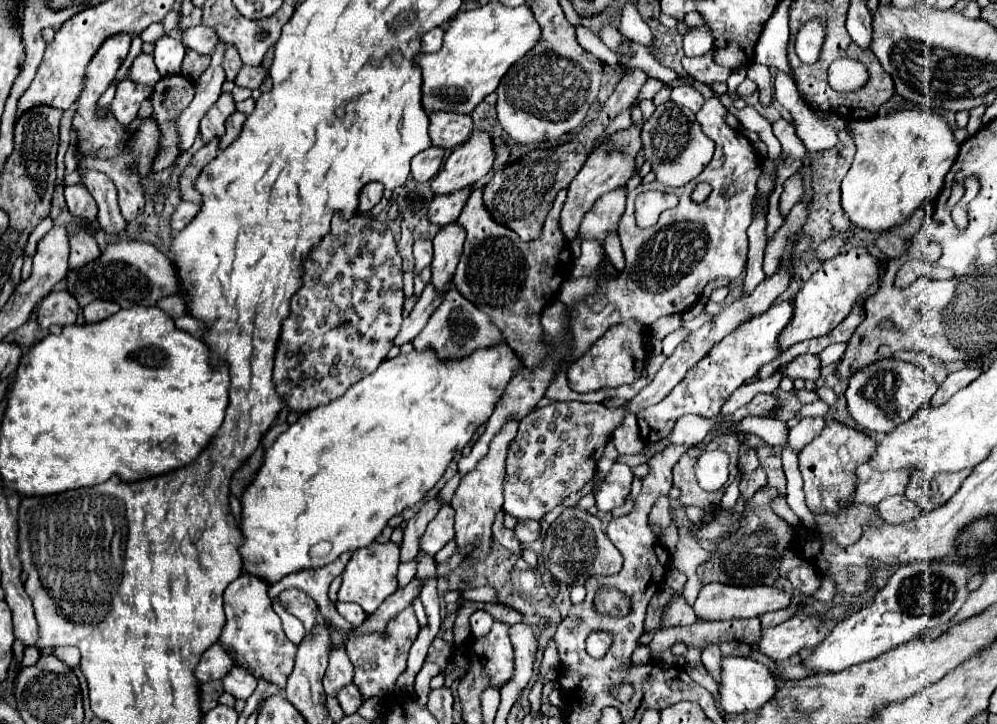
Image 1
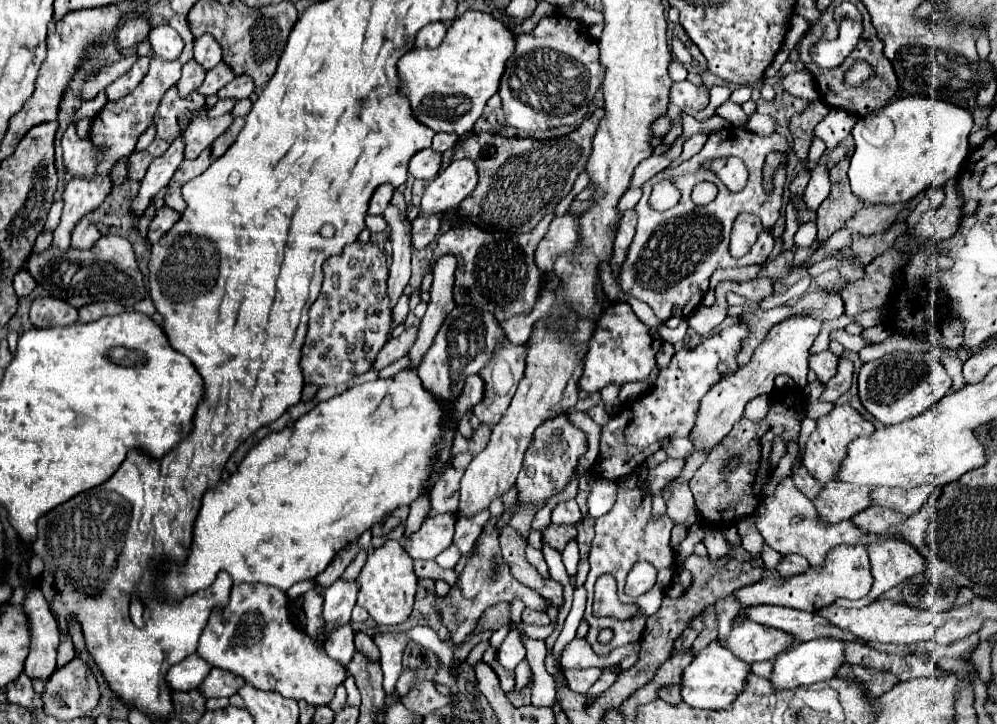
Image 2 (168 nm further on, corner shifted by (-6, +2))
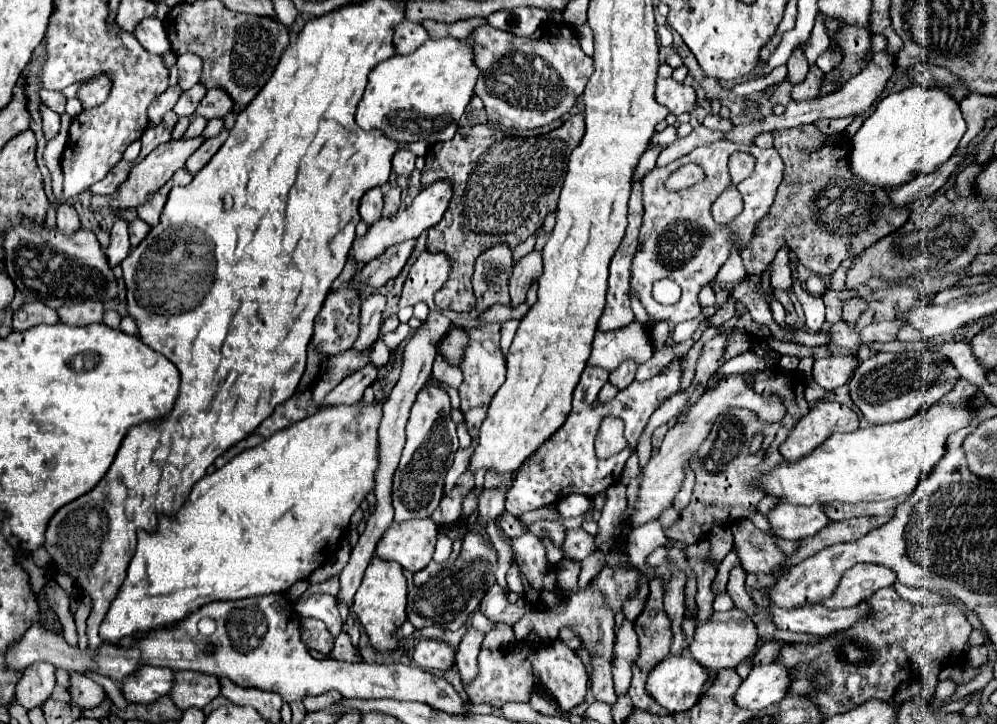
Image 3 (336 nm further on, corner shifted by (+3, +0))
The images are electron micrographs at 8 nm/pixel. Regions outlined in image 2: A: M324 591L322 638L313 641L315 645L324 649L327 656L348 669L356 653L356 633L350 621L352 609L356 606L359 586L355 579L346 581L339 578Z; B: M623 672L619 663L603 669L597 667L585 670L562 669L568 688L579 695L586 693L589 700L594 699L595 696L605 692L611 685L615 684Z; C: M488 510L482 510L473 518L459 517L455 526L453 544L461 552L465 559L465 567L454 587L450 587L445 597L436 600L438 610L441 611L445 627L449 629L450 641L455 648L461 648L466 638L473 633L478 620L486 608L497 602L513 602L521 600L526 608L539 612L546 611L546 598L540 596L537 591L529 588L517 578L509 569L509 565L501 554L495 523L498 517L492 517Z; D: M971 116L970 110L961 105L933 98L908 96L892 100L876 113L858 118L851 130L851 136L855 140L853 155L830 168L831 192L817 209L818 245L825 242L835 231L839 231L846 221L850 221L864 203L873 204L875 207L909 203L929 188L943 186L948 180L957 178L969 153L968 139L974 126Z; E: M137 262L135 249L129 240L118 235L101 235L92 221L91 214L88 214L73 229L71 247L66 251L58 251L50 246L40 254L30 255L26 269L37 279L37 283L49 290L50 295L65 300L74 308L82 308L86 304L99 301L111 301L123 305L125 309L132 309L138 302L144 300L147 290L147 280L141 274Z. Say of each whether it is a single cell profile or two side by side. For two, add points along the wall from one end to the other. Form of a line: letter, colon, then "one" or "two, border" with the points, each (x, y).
A: two, border (349, 623), (341, 624), (324, 642), (324, 648)
B: two, border (602, 669), (594, 681), (587, 692)
C: two, border (491, 516), (482, 527), (471, 547), (469, 555), (464, 558)
D: two, border (850, 159), (847, 170), (849, 186), (863, 203)
E: two, border (102, 235), (90, 248), (79, 249), (71, 247)

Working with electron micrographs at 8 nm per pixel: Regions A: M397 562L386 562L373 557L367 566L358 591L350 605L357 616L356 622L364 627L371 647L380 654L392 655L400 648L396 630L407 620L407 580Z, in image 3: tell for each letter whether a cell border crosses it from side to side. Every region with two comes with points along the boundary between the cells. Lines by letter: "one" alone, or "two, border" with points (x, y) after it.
A: one

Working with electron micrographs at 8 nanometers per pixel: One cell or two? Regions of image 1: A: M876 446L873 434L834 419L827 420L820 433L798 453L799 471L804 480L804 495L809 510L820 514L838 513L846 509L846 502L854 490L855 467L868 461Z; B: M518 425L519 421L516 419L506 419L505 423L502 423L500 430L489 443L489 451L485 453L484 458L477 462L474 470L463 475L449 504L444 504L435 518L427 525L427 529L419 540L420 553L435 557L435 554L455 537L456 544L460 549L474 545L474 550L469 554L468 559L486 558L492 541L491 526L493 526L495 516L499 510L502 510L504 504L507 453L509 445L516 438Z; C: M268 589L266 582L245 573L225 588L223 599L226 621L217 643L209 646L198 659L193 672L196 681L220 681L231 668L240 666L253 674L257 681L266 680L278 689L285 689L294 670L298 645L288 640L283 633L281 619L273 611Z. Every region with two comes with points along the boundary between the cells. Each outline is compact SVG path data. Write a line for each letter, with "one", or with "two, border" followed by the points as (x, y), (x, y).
A: one
B: two, border (448, 505), (453, 510), (454, 536)
C: two, border (218, 640), (226, 653), (234, 666)

